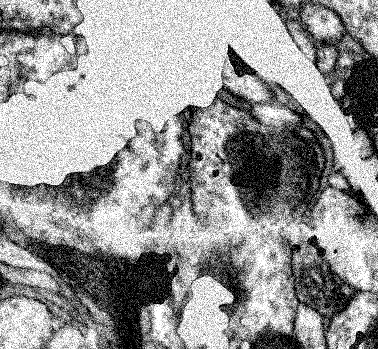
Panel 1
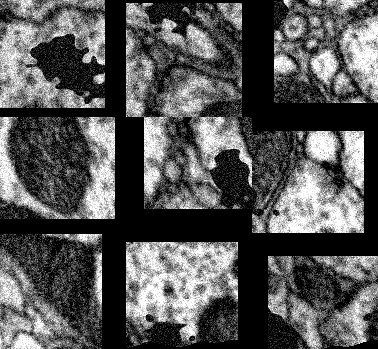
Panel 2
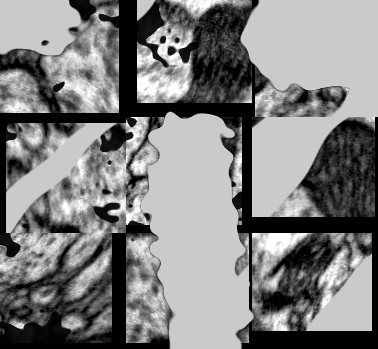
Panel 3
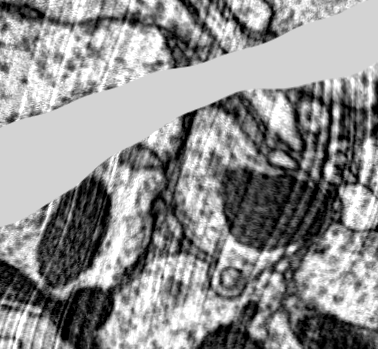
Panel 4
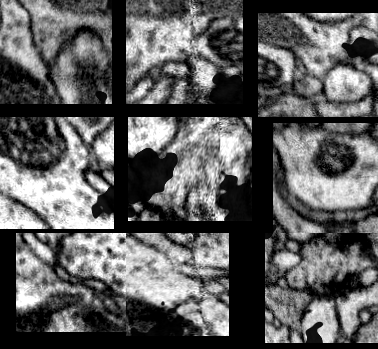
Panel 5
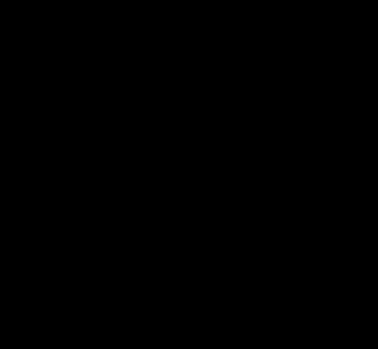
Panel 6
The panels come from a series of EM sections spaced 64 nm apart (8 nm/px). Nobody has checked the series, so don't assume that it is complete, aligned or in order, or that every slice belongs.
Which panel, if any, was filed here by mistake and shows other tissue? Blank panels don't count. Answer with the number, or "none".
5

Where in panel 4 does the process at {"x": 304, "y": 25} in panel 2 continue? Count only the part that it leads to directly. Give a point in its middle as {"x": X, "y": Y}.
{"x": 312, "y": 116}

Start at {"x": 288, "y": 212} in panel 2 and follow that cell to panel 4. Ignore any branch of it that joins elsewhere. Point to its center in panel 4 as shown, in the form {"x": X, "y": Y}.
{"x": 350, "y": 277}

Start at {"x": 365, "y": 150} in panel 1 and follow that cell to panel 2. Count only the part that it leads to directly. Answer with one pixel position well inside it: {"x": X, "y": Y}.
{"x": 343, "y": 85}

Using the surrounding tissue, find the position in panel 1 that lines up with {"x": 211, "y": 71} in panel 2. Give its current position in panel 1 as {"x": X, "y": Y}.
{"x": 232, "y": 98}

